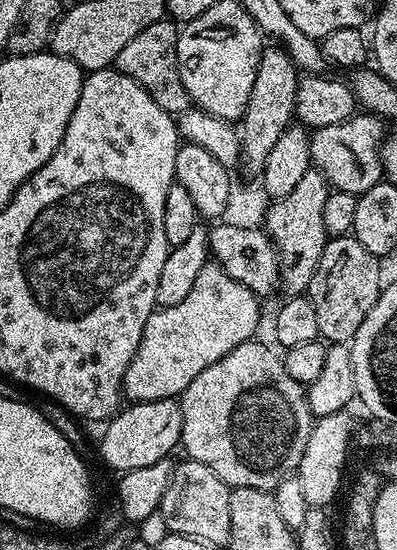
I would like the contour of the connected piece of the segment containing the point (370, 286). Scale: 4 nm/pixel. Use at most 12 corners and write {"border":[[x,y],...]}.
{"border":[[326,242],[307,292],[319,336],[348,344],[381,296],[378,256]]}

